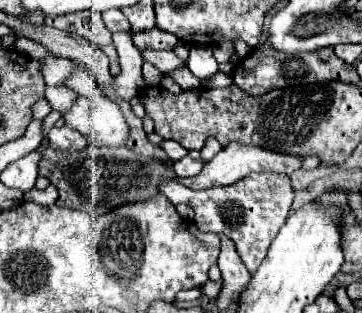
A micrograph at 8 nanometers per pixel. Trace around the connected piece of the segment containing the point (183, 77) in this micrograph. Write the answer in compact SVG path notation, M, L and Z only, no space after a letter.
M183 67L171 73L163 74L163 78L165 77L174 80L183 90L191 90L200 87L201 80L196 78L188 67Z

